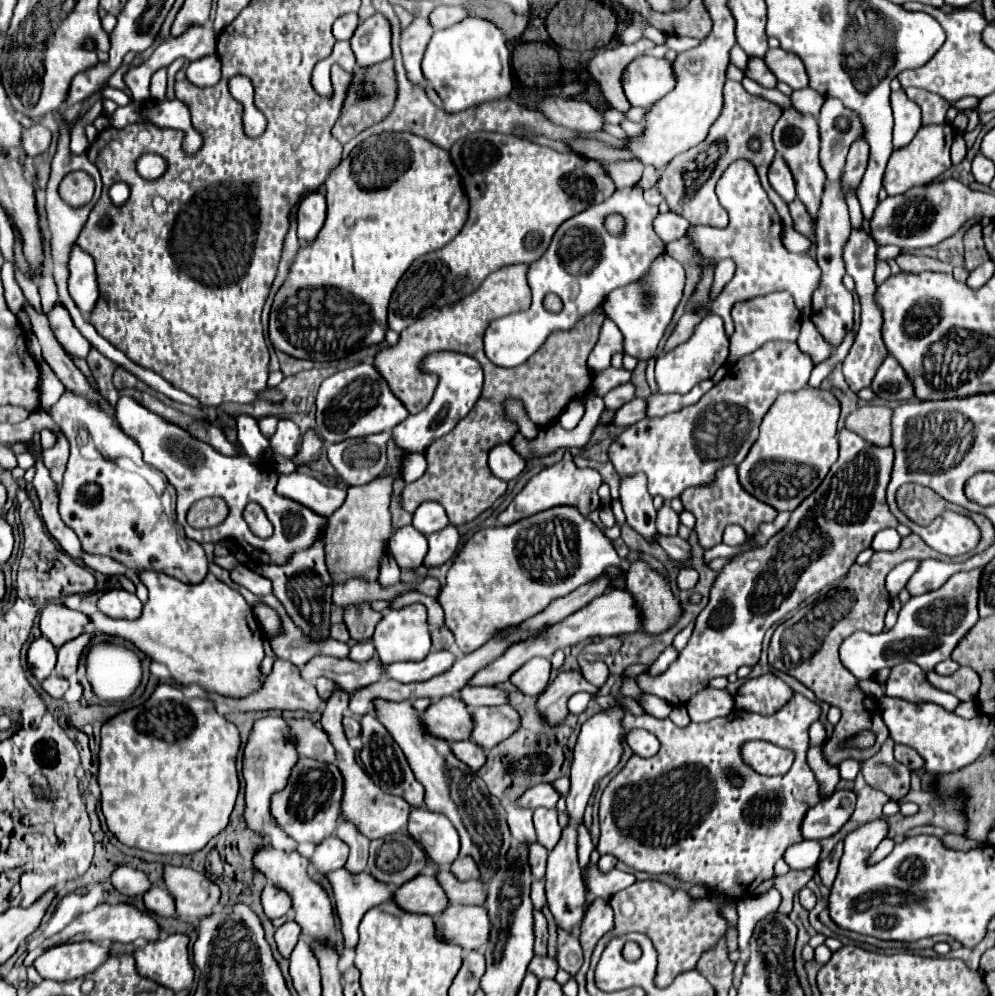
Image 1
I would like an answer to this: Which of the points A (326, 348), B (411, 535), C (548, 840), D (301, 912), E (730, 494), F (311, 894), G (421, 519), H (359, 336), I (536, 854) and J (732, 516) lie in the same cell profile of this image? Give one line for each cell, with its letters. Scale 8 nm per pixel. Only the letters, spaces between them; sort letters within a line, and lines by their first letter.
A H
B
C
D F
E J
G
I

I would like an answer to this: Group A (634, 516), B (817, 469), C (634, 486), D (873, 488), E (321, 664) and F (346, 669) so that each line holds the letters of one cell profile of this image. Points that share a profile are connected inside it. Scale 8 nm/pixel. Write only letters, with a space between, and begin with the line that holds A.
A C
B
D
E F

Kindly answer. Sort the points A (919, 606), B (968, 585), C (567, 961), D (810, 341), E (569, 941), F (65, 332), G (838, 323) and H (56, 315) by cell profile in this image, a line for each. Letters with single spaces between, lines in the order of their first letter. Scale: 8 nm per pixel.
A B
C E
D
F H
G

